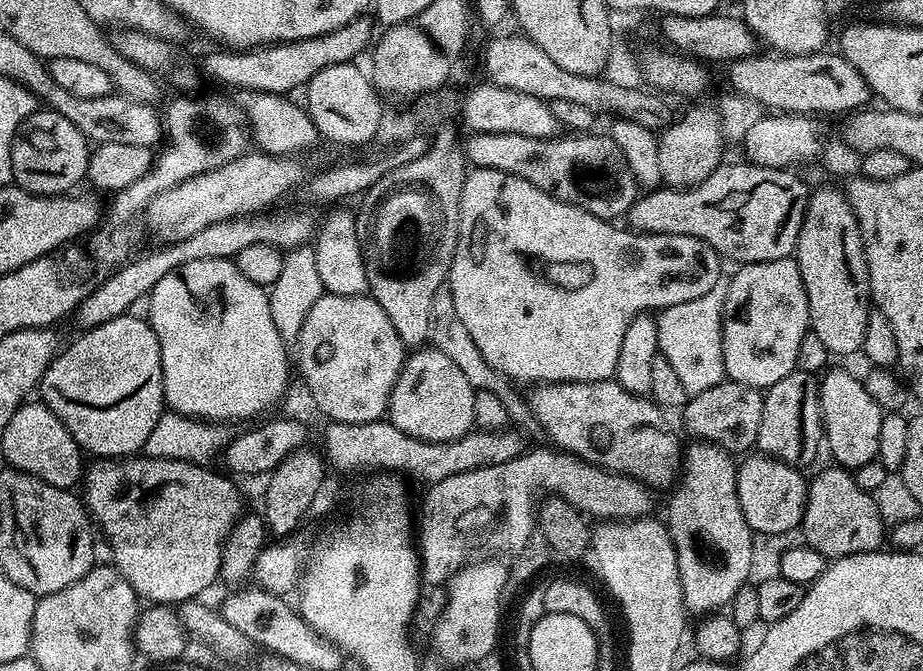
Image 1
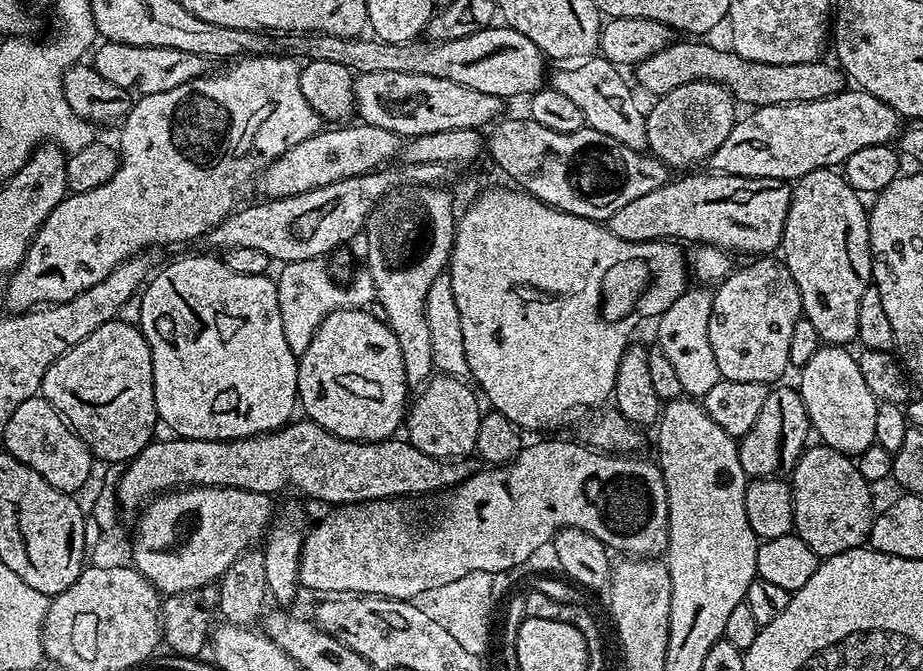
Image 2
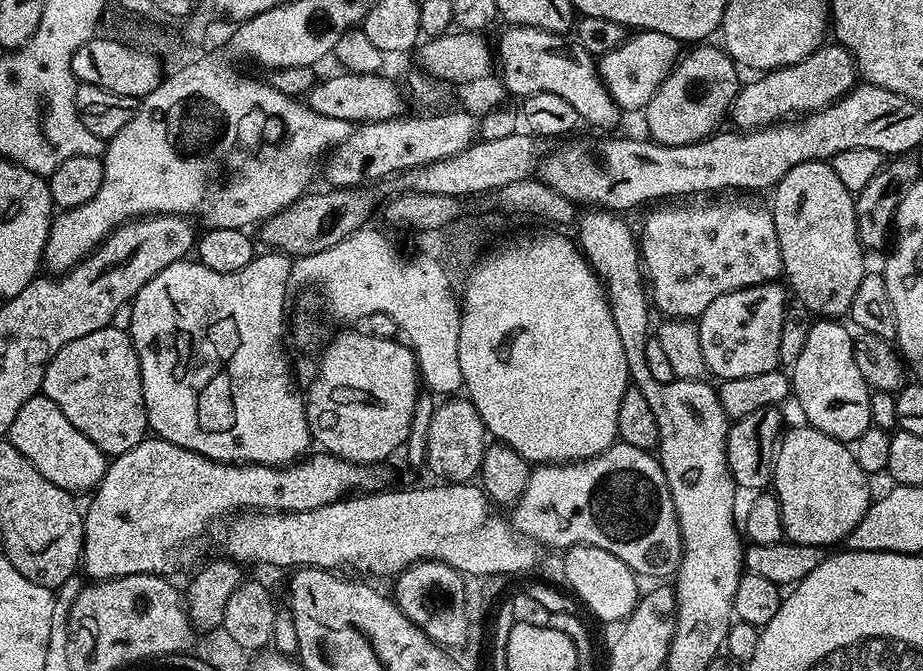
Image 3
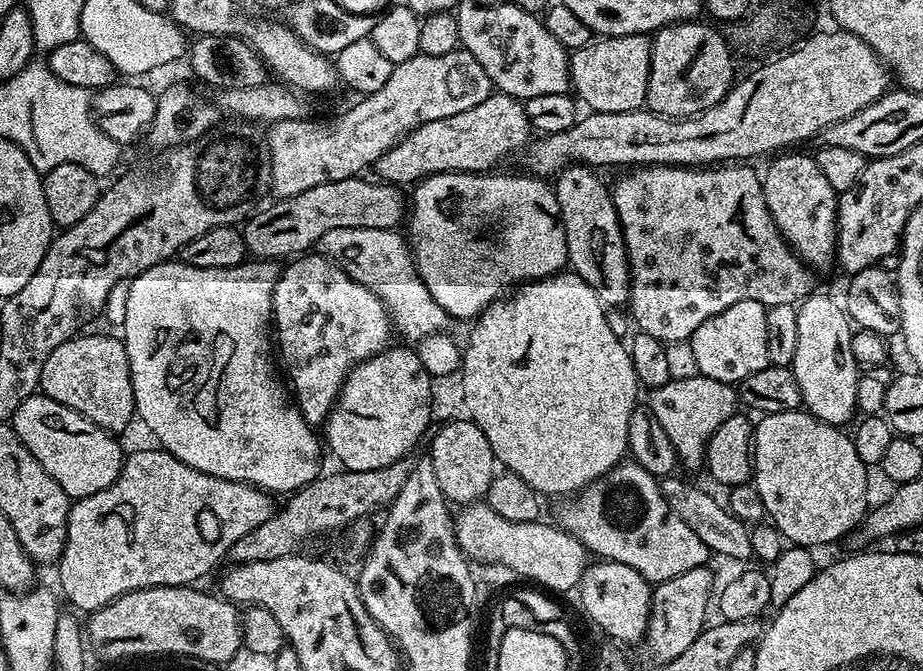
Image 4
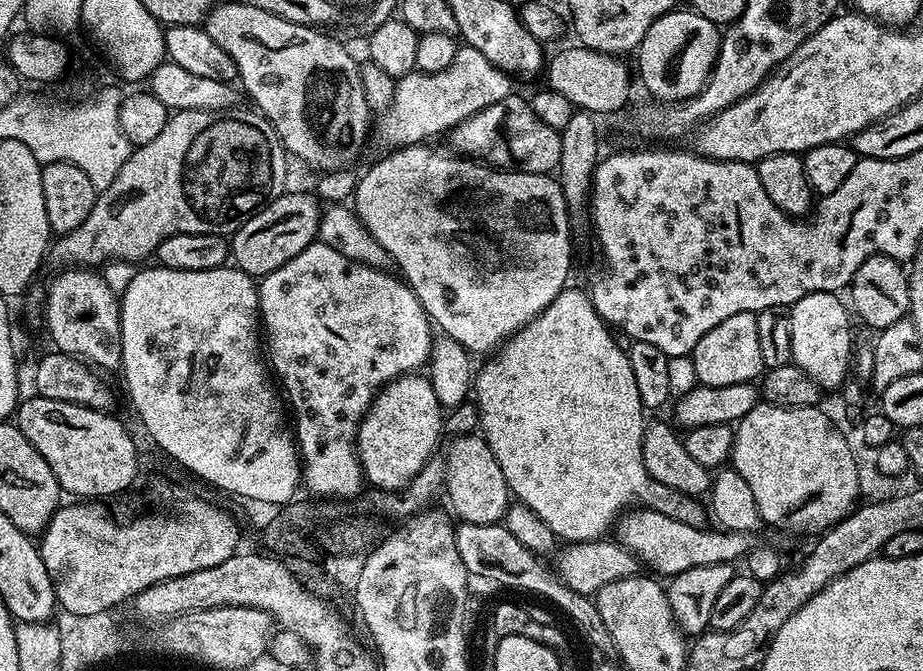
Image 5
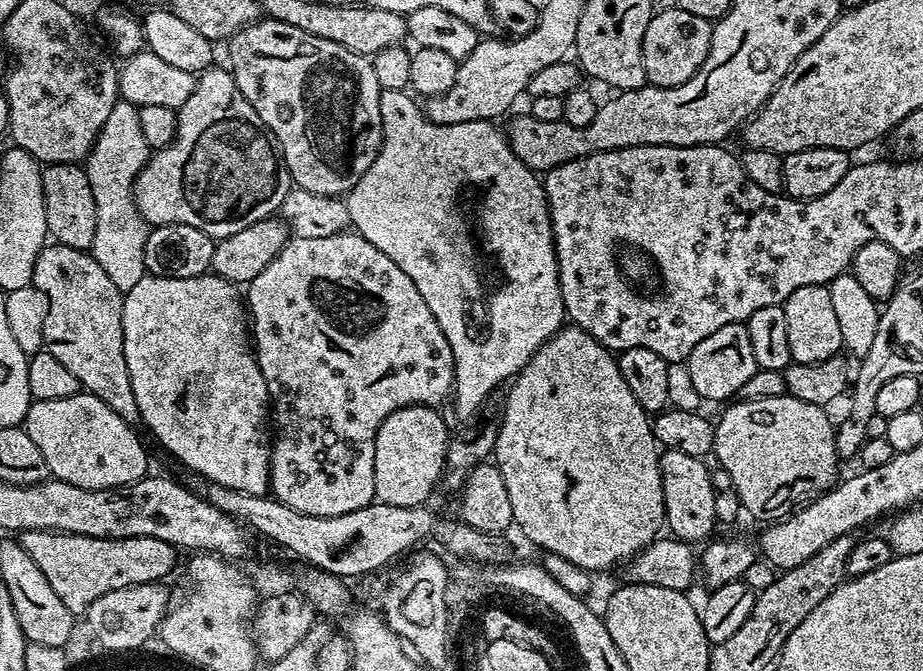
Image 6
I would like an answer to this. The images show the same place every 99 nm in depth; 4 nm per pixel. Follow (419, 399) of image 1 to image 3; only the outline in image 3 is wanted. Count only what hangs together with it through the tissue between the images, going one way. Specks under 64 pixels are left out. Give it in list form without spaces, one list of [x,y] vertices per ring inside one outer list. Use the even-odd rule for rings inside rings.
[[[448,398],[441,403],[436,409],[434,418],[430,421],[430,438],[426,442],[426,461],[427,471],[432,471],[433,477],[439,478],[444,482],[462,484],[471,481],[479,473],[482,466],[484,451],[486,449],[486,429],[478,410],[473,406],[471,400],[461,398]]]

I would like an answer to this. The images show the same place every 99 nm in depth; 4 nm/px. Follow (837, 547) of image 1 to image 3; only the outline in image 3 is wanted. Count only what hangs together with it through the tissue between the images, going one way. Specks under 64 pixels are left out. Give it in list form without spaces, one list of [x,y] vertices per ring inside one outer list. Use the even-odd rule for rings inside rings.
[[[811,426],[783,433],[776,449],[771,491],[780,503],[784,535],[793,544],[824,548],[844,542],[872,504],[869,475],[858,466],[845,441],[830,438]]]

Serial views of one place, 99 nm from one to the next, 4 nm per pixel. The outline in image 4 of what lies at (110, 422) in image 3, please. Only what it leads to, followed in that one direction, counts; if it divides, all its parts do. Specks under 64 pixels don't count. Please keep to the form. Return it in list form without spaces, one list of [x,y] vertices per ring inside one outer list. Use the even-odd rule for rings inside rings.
[[[77,334],[62,342],[42,366],[39,391],[70,406],[90,422],[107,432],[121,434],[136,416],[134,386],[130,378],[130,362],[124,349],[123,339],[116,336],[84,336]]]

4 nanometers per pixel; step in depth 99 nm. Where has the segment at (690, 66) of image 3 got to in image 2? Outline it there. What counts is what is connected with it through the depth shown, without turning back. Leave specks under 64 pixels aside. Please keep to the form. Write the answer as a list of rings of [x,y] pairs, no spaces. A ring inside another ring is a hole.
[[[709,80],[686,82],[678,90],[659,97],[651,109],[647,109],[647,151],[661,160],[670,170],[692,170],[695,164],[711,161],[714,150],[726,142],[726,134],[736,125],[738,101],[722,86]]]

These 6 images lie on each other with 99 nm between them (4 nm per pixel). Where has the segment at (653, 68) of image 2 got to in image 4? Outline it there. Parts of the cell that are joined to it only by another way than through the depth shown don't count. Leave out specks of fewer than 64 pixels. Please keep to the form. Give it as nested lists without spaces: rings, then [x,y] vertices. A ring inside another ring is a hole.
[[[638,34],[596,38],[587,48],[573,51],[570,56],[570,84],[574,92],[576,88],[579,103],[594,112],[618,114],[641,111],[648,99],[651,53],[651,39]]]

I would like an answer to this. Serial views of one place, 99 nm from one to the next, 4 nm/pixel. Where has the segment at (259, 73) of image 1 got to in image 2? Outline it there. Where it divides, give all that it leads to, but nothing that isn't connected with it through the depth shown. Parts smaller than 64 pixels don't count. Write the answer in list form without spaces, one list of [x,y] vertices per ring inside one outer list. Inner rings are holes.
[[[122,42],[101,43],[91,53],[90,63],[98,70],[98,74],[102,74],[102,78],[106,78],[106,82],[114,82],[114,86],[122,86],[128,93],[137,97],[174,90],[174,86],[182,86],[194,78],[205,75],[206,72],[205,57],[198,54],[169,48],[126,46]]]

